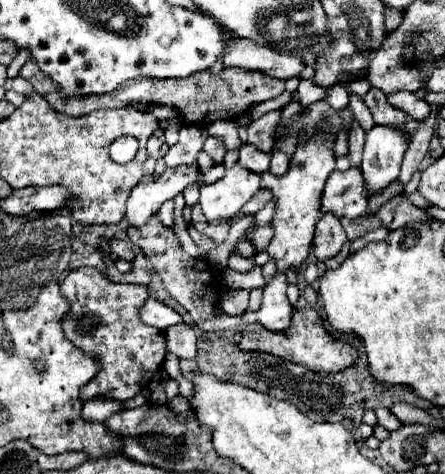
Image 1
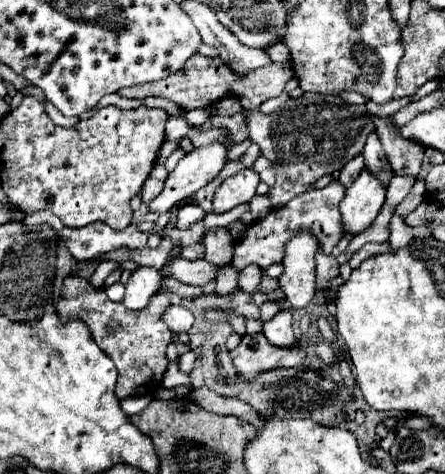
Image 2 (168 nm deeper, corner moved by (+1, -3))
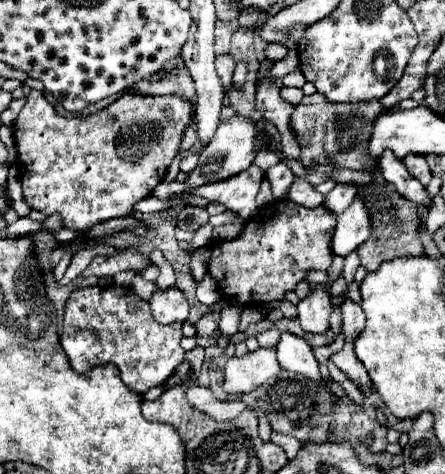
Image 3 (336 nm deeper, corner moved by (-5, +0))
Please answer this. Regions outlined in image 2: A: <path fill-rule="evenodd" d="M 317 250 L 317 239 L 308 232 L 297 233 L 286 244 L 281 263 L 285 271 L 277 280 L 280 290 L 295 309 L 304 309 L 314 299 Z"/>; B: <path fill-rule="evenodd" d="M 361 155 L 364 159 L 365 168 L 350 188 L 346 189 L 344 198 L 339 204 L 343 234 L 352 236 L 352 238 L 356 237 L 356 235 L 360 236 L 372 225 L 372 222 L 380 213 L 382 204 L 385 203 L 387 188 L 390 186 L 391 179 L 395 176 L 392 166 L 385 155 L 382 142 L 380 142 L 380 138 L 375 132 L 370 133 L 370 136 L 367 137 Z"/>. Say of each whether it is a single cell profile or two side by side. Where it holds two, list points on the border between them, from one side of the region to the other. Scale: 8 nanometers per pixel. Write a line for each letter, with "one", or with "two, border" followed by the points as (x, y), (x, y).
A: one
B: two, border (364, 168), (375, 177), (386, 188)

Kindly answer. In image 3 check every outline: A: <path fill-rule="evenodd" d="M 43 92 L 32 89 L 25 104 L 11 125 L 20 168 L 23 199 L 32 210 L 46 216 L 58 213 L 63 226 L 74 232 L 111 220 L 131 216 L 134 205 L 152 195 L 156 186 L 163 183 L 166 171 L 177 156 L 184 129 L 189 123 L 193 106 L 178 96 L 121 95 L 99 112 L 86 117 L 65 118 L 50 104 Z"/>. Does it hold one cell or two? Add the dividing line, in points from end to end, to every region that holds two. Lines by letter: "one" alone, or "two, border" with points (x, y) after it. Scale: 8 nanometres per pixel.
A: one

